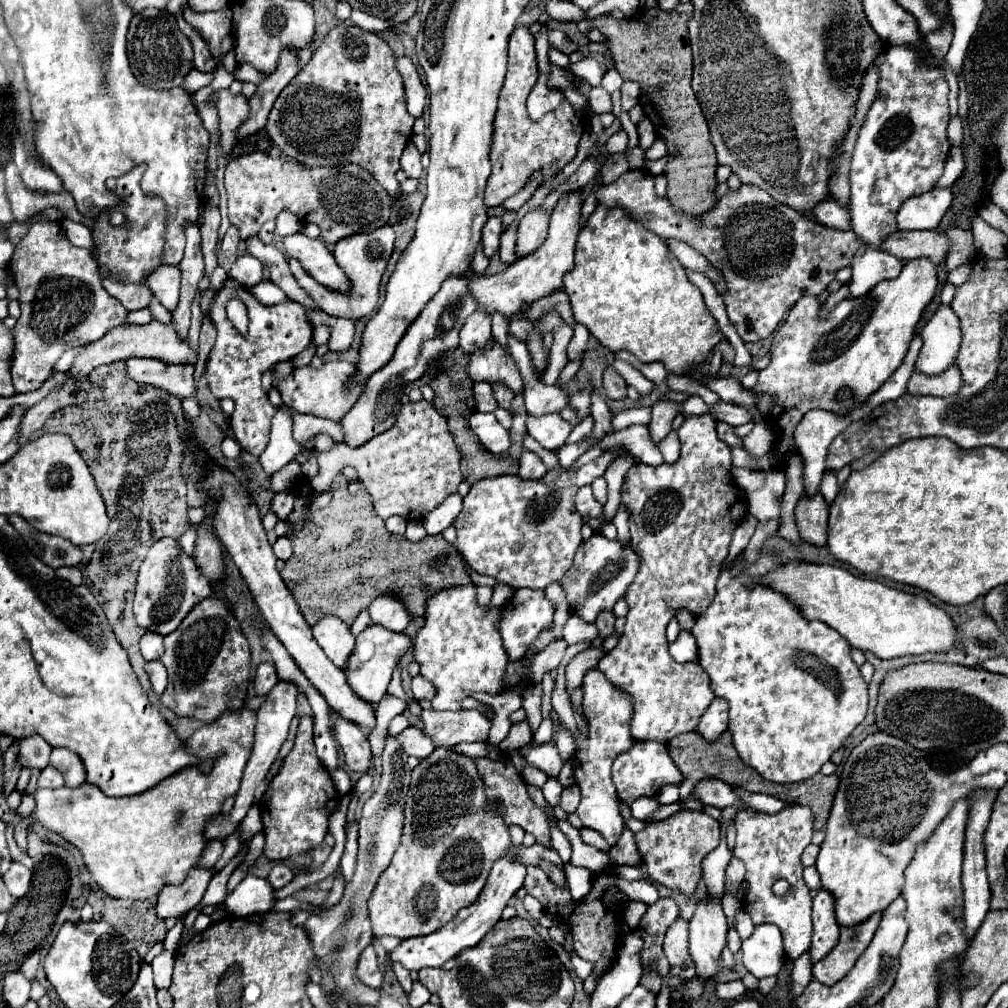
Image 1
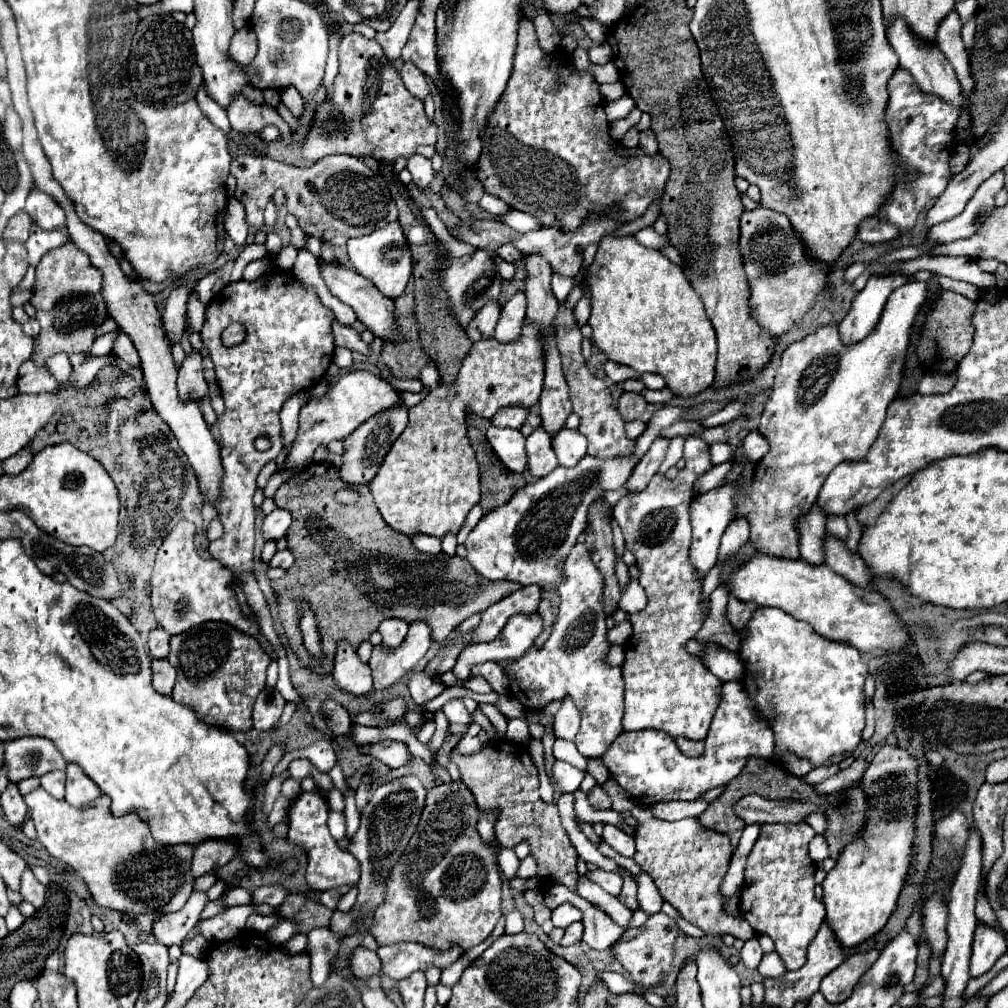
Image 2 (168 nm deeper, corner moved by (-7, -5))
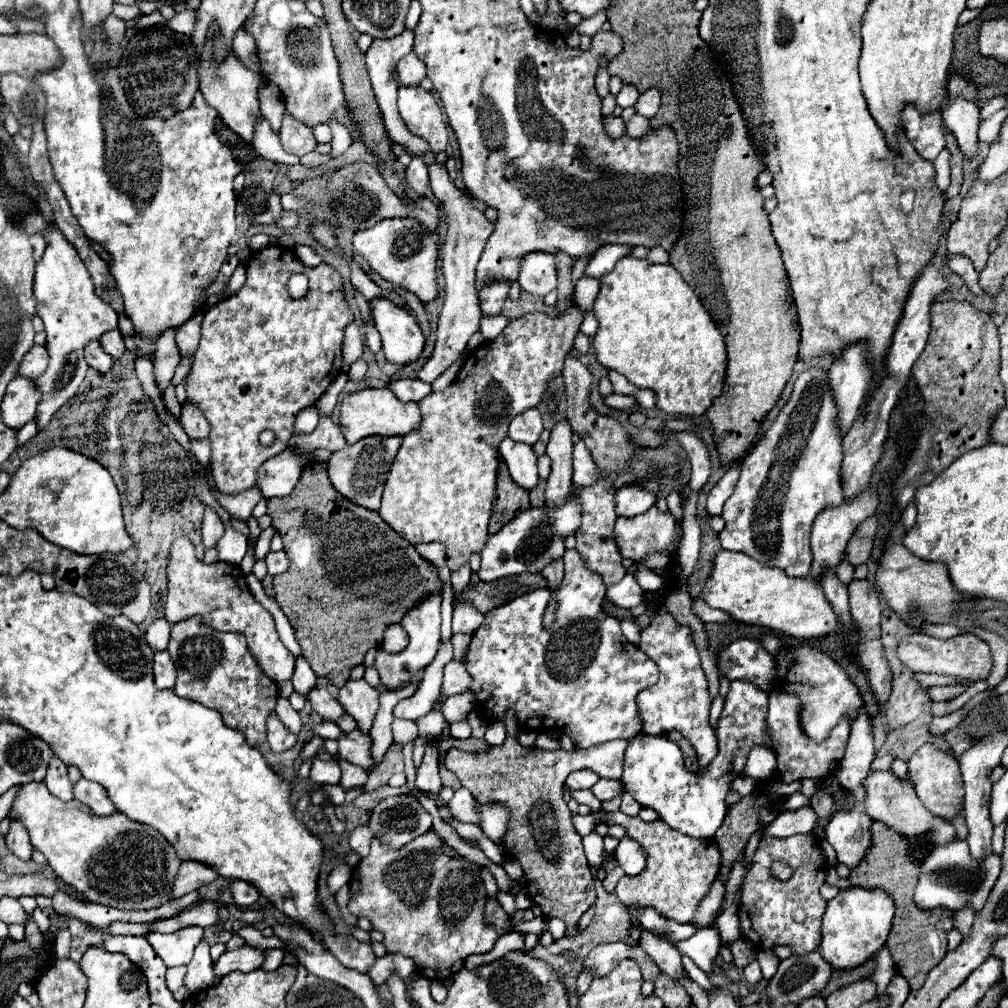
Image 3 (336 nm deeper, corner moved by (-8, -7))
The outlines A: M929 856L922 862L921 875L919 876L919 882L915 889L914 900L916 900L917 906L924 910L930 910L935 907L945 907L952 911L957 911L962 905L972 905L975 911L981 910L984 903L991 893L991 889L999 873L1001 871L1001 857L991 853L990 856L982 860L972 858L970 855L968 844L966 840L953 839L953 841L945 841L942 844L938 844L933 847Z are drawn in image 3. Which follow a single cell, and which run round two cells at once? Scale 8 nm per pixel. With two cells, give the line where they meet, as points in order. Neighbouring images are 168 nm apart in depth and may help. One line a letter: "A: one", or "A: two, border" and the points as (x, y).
A: one

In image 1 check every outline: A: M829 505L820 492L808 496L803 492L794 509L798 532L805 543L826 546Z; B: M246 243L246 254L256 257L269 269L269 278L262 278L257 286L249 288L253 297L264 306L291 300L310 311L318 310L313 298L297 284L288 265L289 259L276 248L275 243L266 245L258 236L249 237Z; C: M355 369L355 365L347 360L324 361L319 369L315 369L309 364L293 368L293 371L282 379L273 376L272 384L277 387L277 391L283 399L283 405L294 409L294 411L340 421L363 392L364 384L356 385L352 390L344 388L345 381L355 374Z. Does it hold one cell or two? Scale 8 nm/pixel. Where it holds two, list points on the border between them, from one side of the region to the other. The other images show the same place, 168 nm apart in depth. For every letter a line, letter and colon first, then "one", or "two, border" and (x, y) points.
A: one
B: two, border (269, 278), (281, 289), (288, 299)
C: one

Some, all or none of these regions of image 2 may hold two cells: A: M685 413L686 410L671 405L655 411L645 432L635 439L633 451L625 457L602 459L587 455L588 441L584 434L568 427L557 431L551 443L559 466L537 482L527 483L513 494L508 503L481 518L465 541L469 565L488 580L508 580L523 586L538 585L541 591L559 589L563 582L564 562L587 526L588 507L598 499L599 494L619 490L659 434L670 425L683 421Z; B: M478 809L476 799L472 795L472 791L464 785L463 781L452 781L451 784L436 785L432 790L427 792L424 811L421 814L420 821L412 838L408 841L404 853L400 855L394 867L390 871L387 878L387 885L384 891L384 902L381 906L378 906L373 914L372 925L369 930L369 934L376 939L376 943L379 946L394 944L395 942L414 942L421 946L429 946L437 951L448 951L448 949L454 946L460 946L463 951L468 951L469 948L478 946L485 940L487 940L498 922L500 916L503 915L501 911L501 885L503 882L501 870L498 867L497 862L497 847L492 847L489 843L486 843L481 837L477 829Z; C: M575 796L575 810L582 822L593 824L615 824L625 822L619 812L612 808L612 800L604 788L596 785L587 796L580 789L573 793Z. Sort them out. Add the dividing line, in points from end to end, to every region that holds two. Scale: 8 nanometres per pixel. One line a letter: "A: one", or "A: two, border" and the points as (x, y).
A: two, border (586, 455), (572, 466), (559, 466)
B: one
C: two, border (587, 796), (587, 799), (595, 807), (611, 809)

